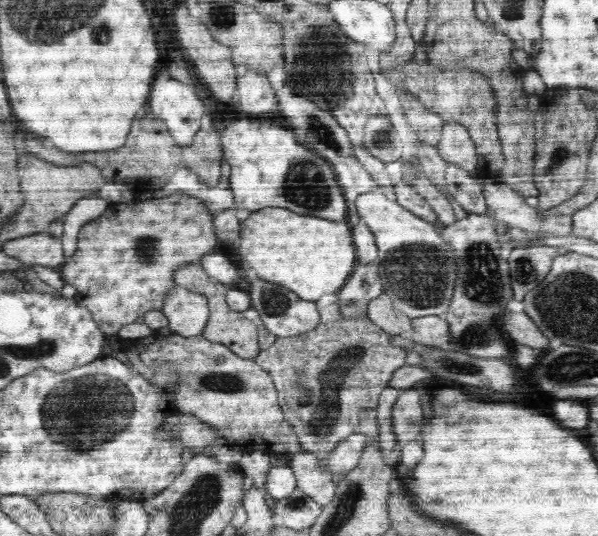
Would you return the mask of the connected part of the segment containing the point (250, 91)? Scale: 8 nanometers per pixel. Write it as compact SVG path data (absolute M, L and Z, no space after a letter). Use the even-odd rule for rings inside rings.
M249 70L243 78L239 78L237 92L241 110L247 114L263 114L273 110L278 104L275 92L271 88L272 80L267 80L265 74Z

